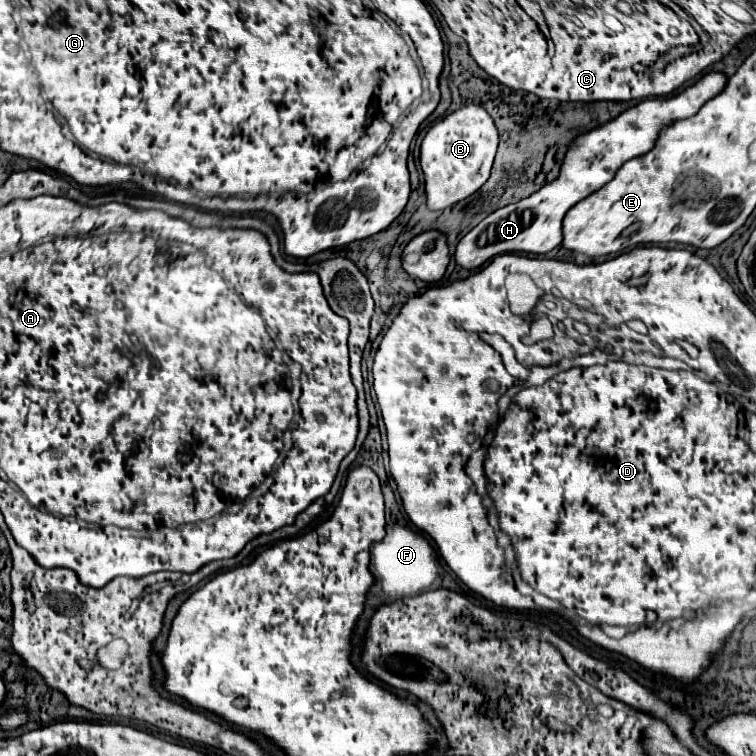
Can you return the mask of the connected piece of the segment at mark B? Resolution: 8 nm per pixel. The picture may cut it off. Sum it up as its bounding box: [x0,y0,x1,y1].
[420,104,498,210]

